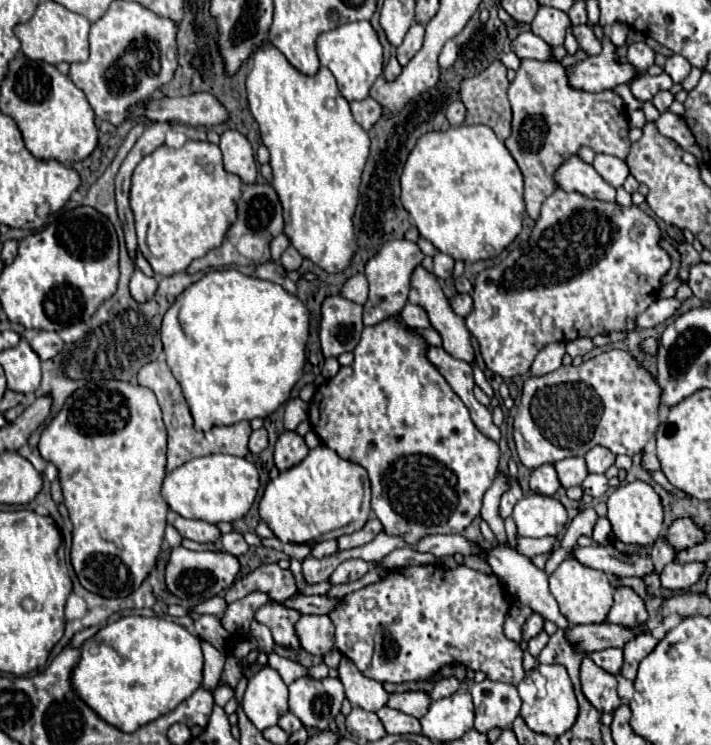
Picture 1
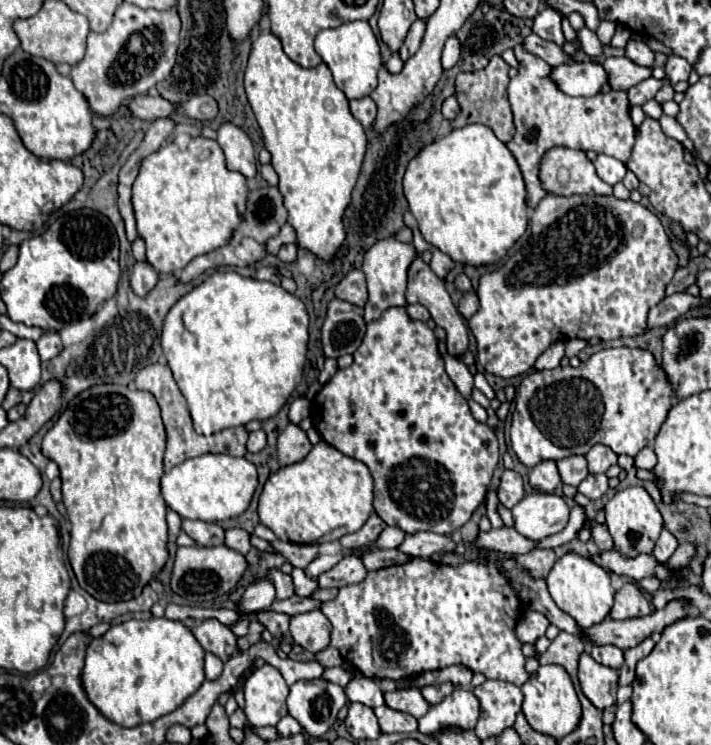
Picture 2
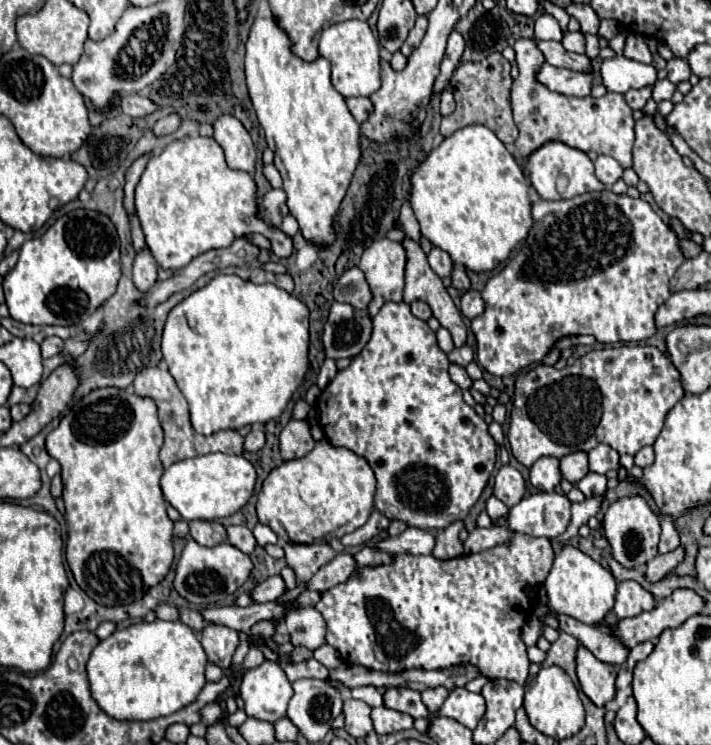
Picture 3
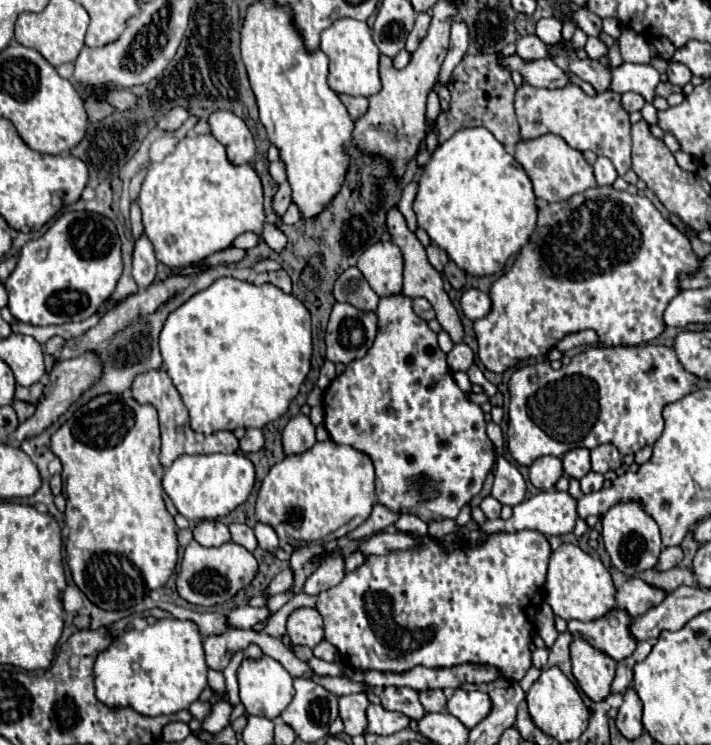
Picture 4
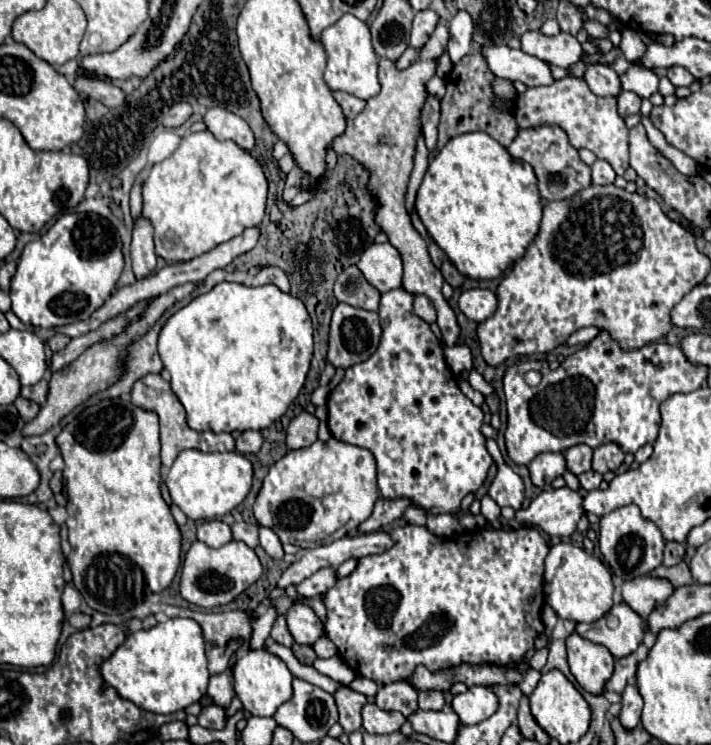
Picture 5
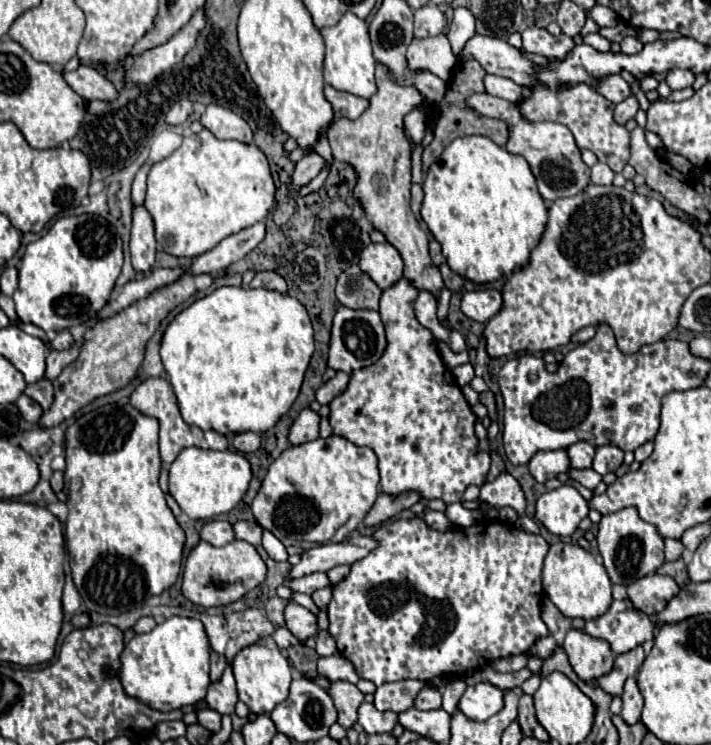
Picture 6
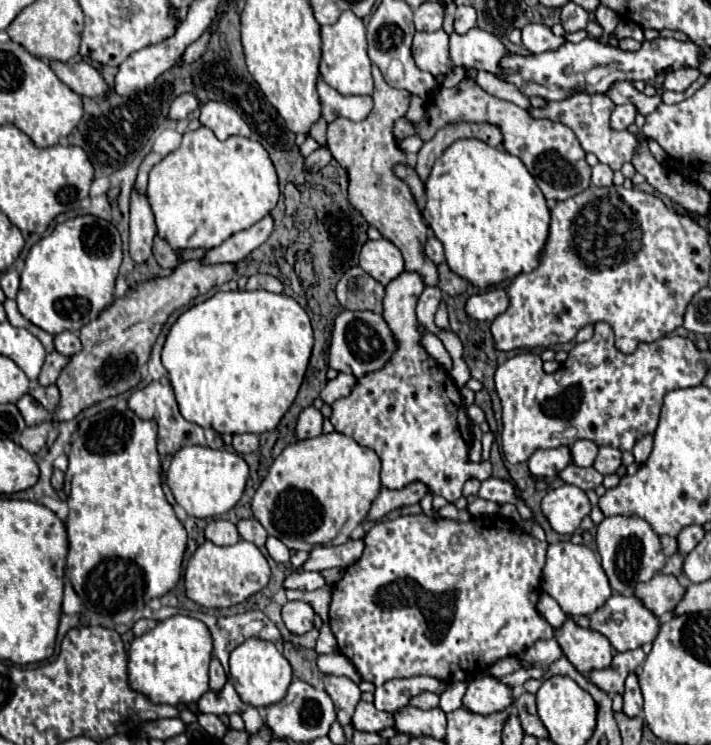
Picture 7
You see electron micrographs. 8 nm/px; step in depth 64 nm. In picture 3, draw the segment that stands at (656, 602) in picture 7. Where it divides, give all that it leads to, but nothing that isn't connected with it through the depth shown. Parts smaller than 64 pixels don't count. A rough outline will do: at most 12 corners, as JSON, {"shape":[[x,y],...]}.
{"shape":[[640,584],[618,586],[612,612],[618,618],[638,616],[656,606]]}

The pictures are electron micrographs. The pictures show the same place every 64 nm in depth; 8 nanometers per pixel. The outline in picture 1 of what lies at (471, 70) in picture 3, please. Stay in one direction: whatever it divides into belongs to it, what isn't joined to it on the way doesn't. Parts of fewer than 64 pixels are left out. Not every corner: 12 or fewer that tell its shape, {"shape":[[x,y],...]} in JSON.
{"shape":[[502,62],[462,80],[466,124],[510,136],[512,110]]}

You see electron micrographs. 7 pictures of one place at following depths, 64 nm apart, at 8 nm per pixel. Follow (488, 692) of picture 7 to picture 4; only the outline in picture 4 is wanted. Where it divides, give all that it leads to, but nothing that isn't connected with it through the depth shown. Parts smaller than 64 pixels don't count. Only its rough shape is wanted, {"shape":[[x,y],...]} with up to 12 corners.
{"shape":[[456,688],[446,710],[466,728],[488,716],[492,704],[484,690]]}

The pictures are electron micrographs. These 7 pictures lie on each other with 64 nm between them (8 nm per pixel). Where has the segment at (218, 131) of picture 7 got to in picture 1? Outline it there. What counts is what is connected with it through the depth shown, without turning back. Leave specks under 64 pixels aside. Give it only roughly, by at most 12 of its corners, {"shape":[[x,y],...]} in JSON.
{"shape":[[236,130],[220,136],[224,170],[252,184],[258,176],[254,150]]}

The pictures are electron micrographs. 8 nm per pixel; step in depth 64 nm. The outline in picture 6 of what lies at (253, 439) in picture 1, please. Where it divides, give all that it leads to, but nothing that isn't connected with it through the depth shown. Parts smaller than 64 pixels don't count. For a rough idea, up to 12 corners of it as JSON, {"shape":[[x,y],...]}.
{"shape":[[254,432],[236,434],[232,446],[242,452],[256,452],[260,436]]}

